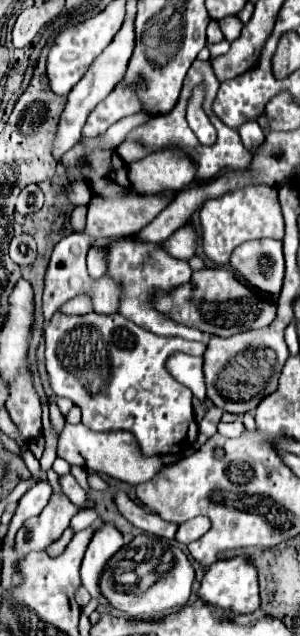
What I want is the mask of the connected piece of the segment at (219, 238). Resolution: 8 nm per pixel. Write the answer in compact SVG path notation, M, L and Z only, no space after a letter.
M248 185L244 189L226 193L220 199L210 199L200 207L198 217L202 227L204 253L218 265L226 265L230 261L232 251L246 241L264 237L284 237L284 219L278 203L278 189L268 185Z

